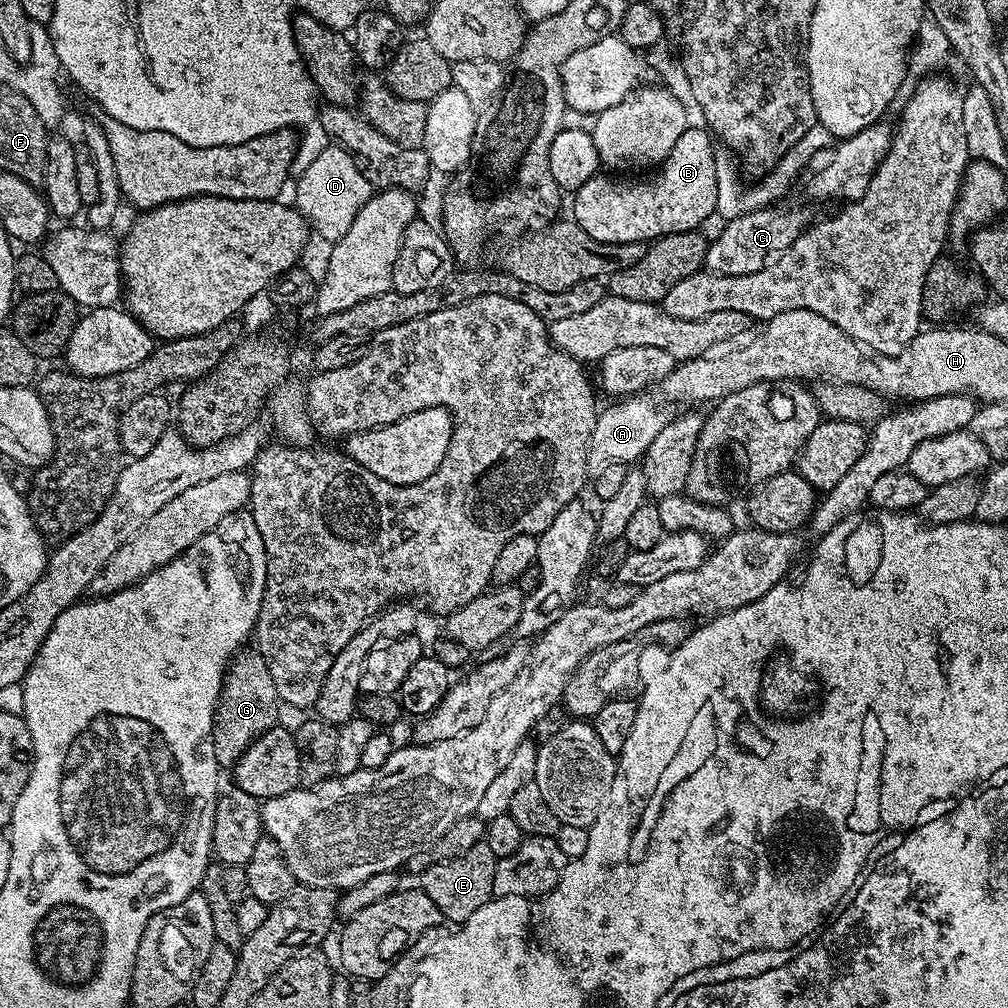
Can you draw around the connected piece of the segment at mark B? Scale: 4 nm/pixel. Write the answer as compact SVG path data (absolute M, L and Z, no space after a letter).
M690 126L674 142L674 150L651 173L649 180L632 180L636 178L617 178L612 174L598 174L586 182L571 197L571 219L576 221L590 238L598 238L598 242L651 242L666 234L678 234L679 232L695 232L701 227L700 223L716 211L718 202L718 178L716 177L716 154L713 137L709 129L704 126Z

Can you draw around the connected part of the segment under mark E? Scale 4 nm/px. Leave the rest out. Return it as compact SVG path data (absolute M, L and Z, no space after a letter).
M483 842L470 846L466 854L449 860L439 860L419 873L419 887L438 906L441 917L445 921L463 922L471 918L481 906L487 904L494 896L494 874L498 857L490 846Z

